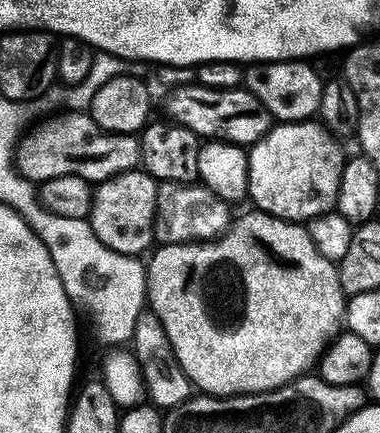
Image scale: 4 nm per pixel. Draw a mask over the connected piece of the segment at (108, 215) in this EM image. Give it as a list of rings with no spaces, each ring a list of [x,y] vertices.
[[[143,169],[124,171],[95,184],[90,222],[98,241],[123,255],[143,256],[143,251],[153,246],[156,234],[157,186],[158,180]]]

